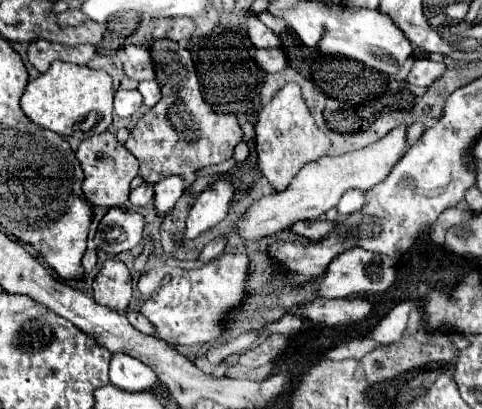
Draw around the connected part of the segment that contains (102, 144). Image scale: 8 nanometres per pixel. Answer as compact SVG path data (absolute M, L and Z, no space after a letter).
M104 132L100 136L92 136L80 144L76 150L76 158L84 170L84 182L82 182L82 192L86 200L92 206L104 206L104 208L114 208L114 206L124 206L130 194L130 182L138 174L138 162L136 158L116 140L116 134Z

